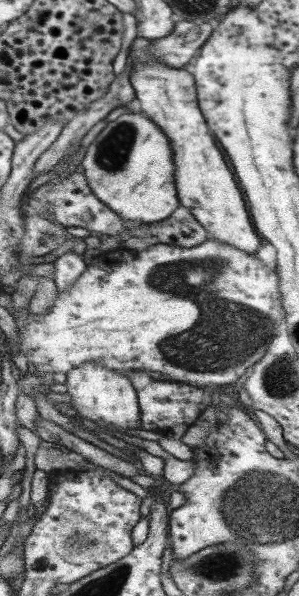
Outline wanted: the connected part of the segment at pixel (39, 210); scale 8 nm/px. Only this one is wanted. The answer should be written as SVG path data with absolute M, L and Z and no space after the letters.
M75 172L70 176L67 174L67 178L60 184L41 186L34 192L28 194L26 200L20 200L20 213L24 219L28 215L39 215L44 219L48 219L50 213L54 215L54 220L60 223L62 227L82 227L89 231L94 230L102 235L116 235L118 233L128 233L128 230L134 230L138 228L139 224L120 220L116 216L117 212L110 210L108 206L101 202L93 191L88 186L88 179L85 178L84 174Z

